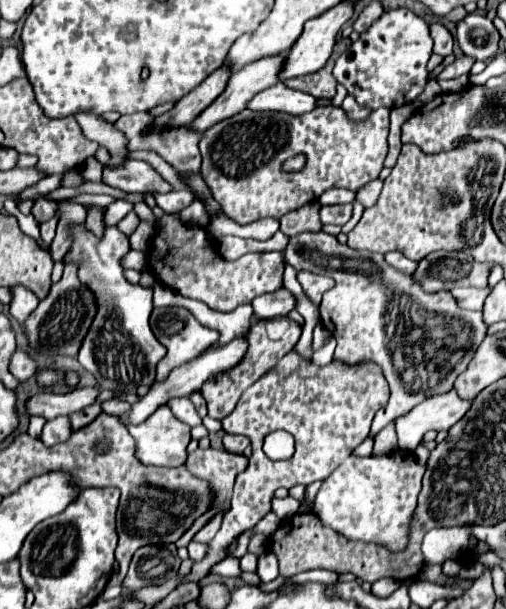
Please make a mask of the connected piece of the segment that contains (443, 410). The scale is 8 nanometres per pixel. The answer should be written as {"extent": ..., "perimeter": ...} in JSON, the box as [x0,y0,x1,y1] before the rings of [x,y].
{"extent":[396,389,470,451],"perimeter":[[[454,389],[428,397],[408,415],[396,419],[398,447],[414,451],[426,431],[448,431],[466,415],[466,409],[470,409],[470,399],[460,399]]]}

